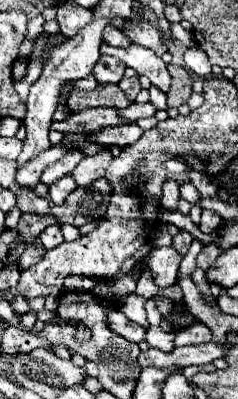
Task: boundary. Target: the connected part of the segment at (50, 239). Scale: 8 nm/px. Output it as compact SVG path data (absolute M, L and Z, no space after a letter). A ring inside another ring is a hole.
M49 226L49 228L45 228L45 230L41 232L39 240L41 240L41 244L43 244L47 250L51 250L51 248L55 248L55 246L59 246L59 244L63 242L63 234L61 234L59 226Z

